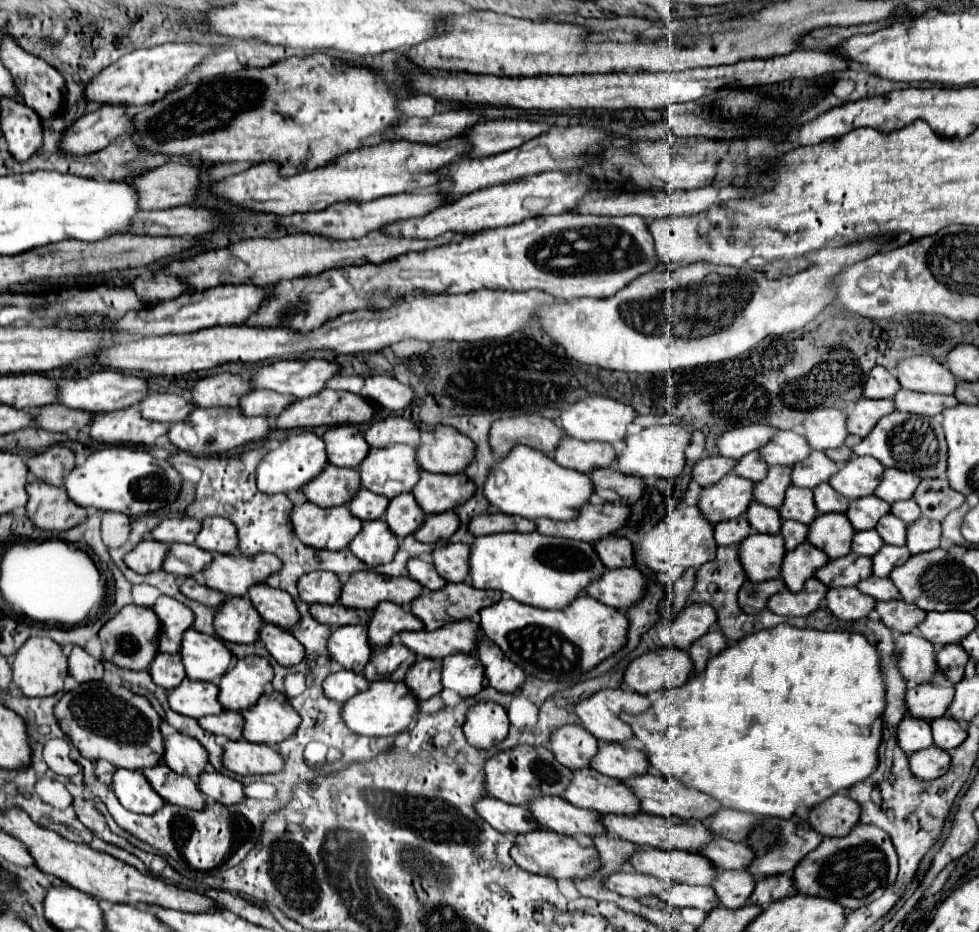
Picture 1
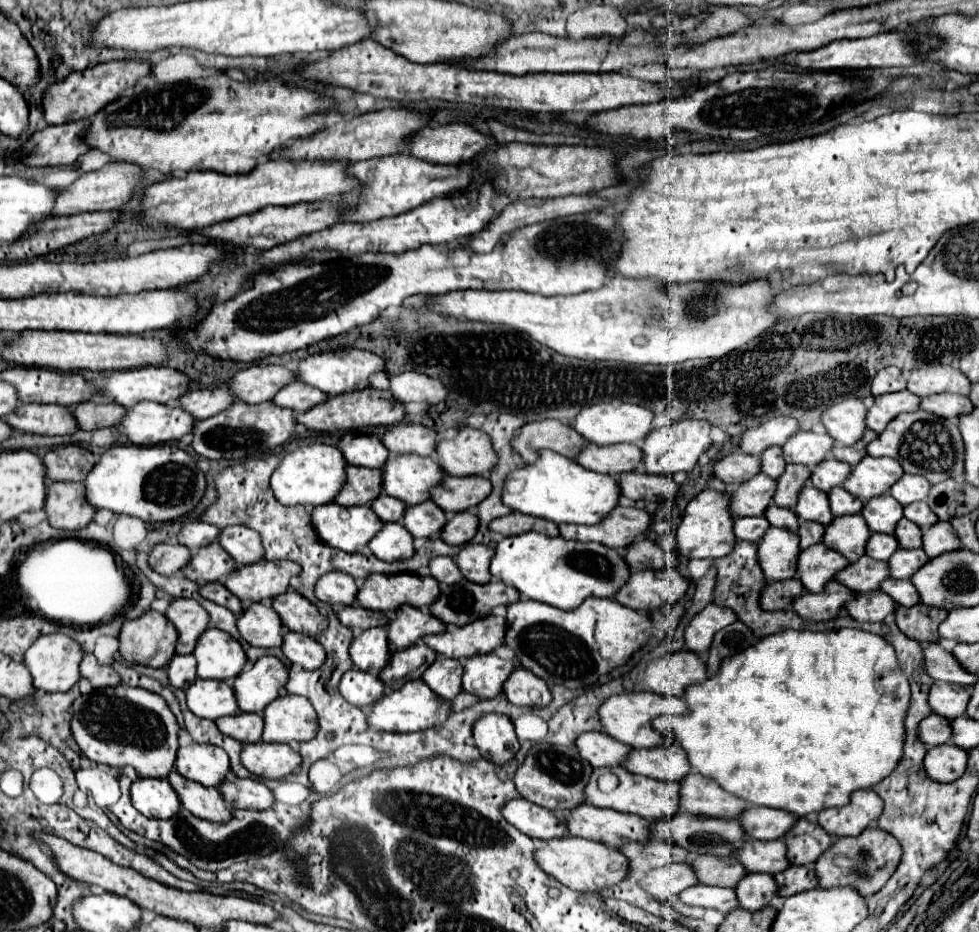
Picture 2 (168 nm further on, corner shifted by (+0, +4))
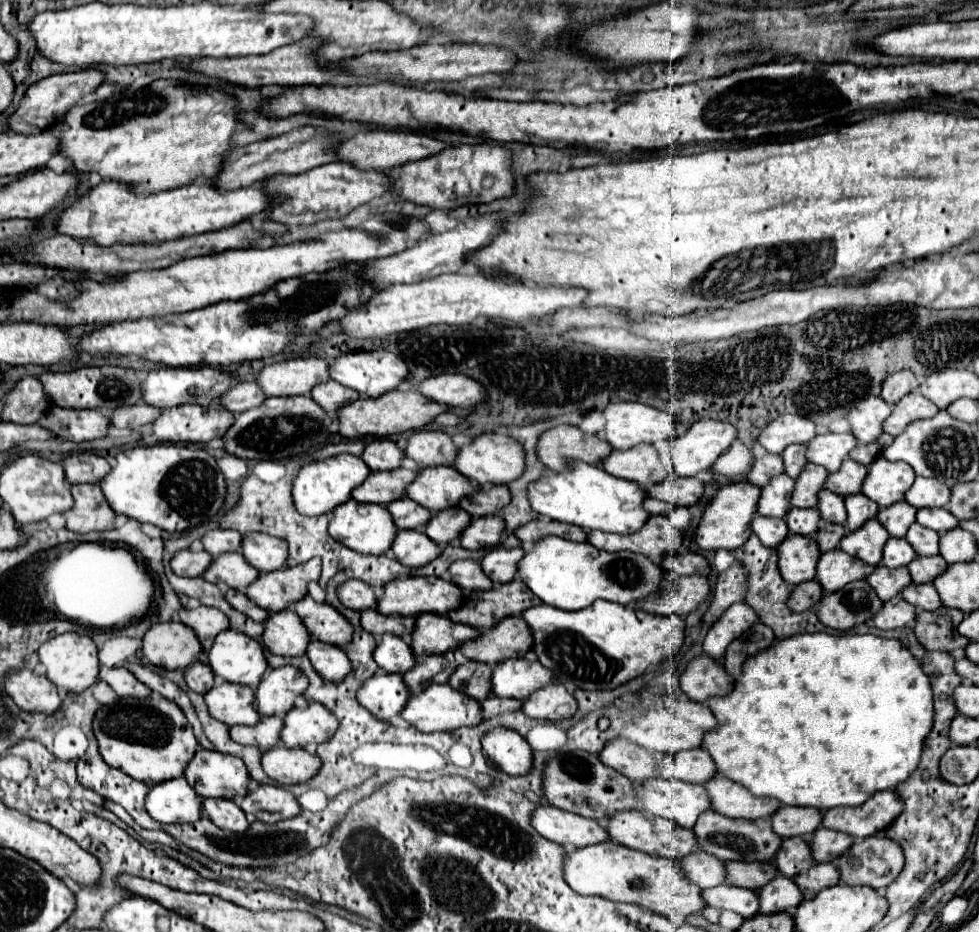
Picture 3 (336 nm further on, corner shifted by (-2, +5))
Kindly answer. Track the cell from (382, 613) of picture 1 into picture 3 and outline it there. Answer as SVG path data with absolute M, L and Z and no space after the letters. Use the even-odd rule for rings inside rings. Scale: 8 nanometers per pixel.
M419 614L415 618L415 628L411 632L411 650L417 658L429 654L443 654L455 650L461 642L477 636L477 630L465 624L449 622L449 618L439 614Z

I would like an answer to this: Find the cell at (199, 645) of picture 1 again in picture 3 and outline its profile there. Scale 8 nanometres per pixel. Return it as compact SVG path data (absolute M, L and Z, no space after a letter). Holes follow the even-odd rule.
M229 628L217 634L209 650L209 666L215 676L227 682L257 688L267 660L257 640Z

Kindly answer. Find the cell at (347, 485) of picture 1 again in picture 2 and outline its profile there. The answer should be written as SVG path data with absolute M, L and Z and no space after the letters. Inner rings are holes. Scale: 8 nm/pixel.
M349 465L347 467L347 483L337 495L335 503L339 505L369 505L375 495L383 491L383 475L379 469L363 469Z

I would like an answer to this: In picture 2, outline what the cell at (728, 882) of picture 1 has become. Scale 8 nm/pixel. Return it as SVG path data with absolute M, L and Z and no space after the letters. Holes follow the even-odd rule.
M747 873L735 891L739 897L739 905L747 911L759 911L767 907L775 897L779 897L775 879L765 873Z

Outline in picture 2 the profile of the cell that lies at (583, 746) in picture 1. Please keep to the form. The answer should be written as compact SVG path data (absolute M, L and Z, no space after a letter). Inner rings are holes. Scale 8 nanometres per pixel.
M599 731L583 733L577 739L577 749L593 767L623 767L623 759L627 759L627 755L631 753L627 745Z

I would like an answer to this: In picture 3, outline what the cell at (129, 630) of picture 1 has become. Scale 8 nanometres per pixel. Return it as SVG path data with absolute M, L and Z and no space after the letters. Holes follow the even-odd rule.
M155 622L143 636L143 658L165 670L185 670L201 654L197 638L183 622Z

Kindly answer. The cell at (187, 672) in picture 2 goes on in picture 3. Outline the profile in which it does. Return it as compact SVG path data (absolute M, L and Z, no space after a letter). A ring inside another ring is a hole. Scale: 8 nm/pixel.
M193 662L185 668L183 678L189 686L189 690L205 694L205 690L209 690L209 686L213 686L213 674L209 674L209 666L203 662Z

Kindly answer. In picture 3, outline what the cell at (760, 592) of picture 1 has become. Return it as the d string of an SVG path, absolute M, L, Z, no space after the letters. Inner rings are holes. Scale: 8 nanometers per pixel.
M807 580L807 582L801 582L797 584L793 590L791 590L791 596L787 600L787 606L791 612L803 612L807 608L813 608L817 602L819 602L819 596L823 594L821 586L817 580Z

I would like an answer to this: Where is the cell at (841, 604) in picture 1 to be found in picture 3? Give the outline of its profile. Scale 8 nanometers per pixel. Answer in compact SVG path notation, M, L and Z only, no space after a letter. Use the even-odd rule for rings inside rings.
M901 596L891 598L889 602L883 602L881 610L873 616L873 622L881 630L901 628L907 624L913 624L915 620L915 606L907 604Z

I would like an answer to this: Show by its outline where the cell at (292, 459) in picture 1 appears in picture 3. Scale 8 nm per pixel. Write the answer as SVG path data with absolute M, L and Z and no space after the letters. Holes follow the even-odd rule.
M339 454L323 460L309 460L301 466L301 470L293 480L293 488L291 488L293 504L299 510L299 514L305 514L305 516L327 514L329 510L333 510L333 506L347 502L351 498L351 490L357 488L367 478L369 472L371 470L365 466L365 462L361 462L361 458L353 454Z

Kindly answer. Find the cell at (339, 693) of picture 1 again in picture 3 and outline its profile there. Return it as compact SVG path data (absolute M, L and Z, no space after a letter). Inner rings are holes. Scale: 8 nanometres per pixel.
M375 674L357 690L357 702L375 718L385 722L401 712L405 698L409 698L409 690L405 690L405 684L401 684L399 674Z

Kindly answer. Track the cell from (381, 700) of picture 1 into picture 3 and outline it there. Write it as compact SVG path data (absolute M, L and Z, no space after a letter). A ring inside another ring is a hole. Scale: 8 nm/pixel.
M431 682L421 694L409 696L407 704L401 710L401 718L407 720L411 726L415 726L421 732L437 732L437 730L453 732L453 730L463 728L463 726L479 724L483 716L481 716L481 708L479 708L477 700L469 698L467 694L459 694L457 690L453 690L447 684Z

